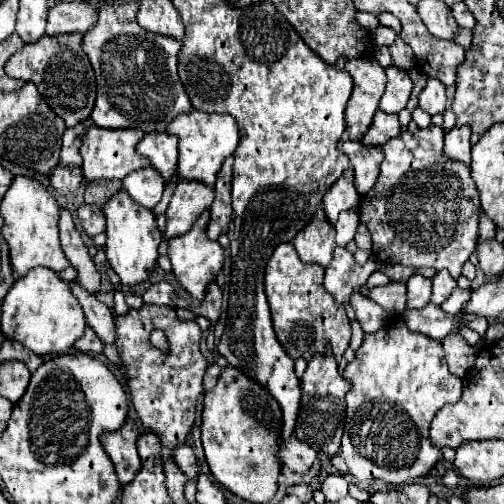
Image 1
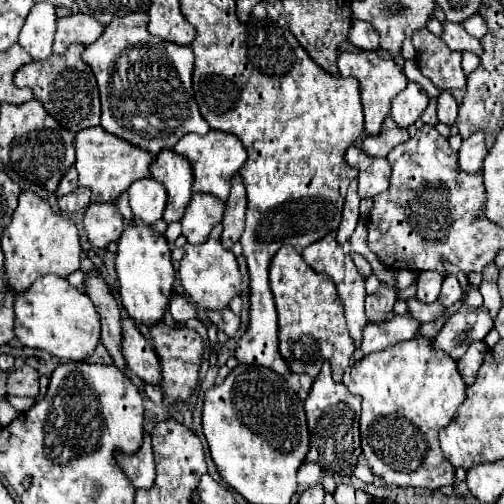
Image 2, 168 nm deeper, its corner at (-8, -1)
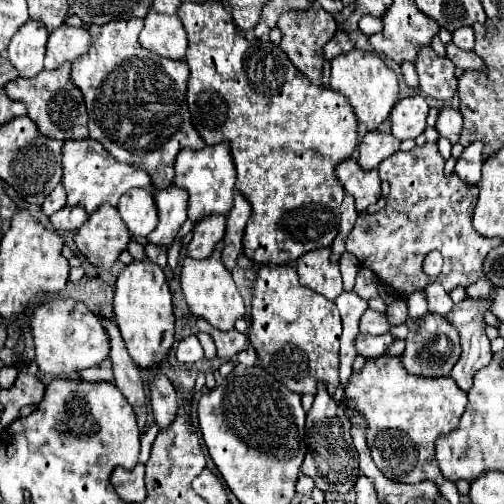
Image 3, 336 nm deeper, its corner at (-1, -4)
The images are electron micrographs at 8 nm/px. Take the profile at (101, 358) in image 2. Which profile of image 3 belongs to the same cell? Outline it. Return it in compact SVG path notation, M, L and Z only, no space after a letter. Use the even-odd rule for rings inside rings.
M105 359L105 361L101 361L101 365L97 365L97 367L83 369L79 375L81 375L81 379L85 379L85 381L113 381L111 361Z

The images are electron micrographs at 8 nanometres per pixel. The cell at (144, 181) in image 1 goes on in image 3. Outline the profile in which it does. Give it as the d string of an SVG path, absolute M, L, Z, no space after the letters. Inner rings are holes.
M129 189L117 209L133 237L147 237L157 227L157 205L147 189Z

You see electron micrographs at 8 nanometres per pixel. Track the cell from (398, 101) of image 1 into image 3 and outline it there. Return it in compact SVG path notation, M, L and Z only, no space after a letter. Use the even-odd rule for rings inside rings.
M421 95L405 97L399 103L395 103L395 107L391 109L391 115L389 115L393 135L401 141L415 139L417 135L421 135L423 129L427 127L427 123L425 123L427 111L429 111L429 105Z

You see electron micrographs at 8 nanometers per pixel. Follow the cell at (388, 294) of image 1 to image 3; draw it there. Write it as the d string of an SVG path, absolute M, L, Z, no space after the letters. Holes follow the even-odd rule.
M463 299L445 315L461 335L463 353L453 367L451 377L463 391L471 389L473 375L481 367L489 365L493 355L489 339L485 335L485 321L483 321L483 315L487 313L489 305L491 305L489 299L479 299L479 301Z

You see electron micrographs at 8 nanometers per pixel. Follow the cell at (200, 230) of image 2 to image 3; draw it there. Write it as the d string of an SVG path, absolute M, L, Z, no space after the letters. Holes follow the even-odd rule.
M205 217L201 225L193 225L193 237L187 245L187 255L193 259L205 259L213 251L215 243L225 235L225 217Z

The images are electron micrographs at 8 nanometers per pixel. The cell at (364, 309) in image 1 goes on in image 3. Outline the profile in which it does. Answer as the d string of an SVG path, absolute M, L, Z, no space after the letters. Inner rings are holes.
M427 313L421 319L409 317L409 321L405 325L409 327L407 347L405 347L403 357L401 357L405 369L409 373L423 375L423 377L449 375L453 365L457 363L457 359L461 355L461 341L459 341L459 333L455 331L455 327L445 317L433 315L433 313Z

